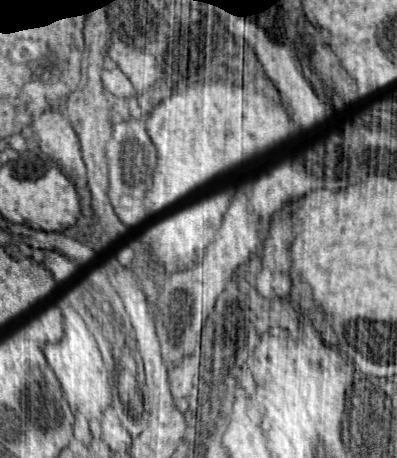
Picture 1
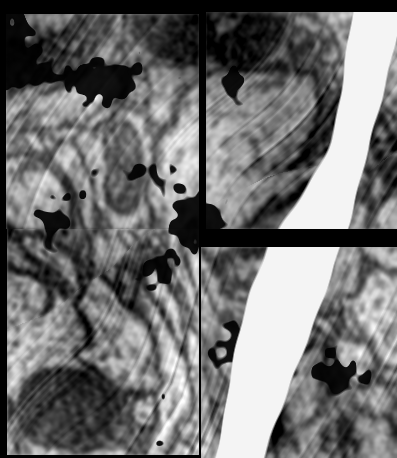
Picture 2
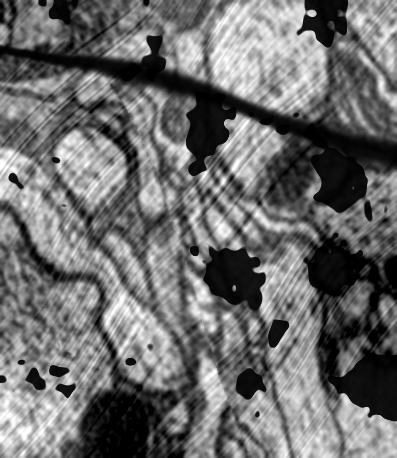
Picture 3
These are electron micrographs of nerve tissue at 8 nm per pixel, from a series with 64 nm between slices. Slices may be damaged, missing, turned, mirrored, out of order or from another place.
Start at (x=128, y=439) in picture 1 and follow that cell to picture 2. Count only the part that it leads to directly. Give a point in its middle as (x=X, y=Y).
(x=144, y=409)

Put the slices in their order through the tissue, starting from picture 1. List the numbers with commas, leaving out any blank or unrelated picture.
1, 2, 3

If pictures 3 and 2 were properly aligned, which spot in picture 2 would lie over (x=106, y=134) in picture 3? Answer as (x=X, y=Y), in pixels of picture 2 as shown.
(x=42, y=169)

